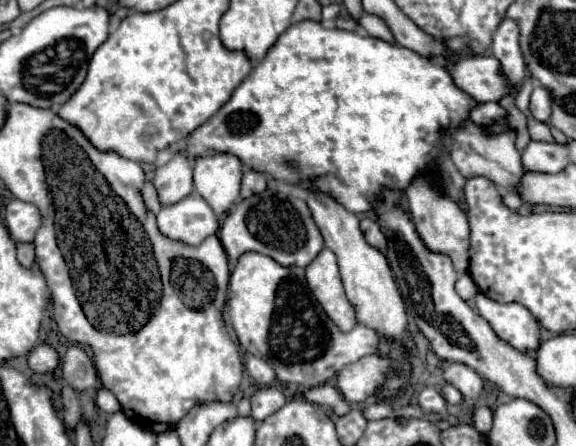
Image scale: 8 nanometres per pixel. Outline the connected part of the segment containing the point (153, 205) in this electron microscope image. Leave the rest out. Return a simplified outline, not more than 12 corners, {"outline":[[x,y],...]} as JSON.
{"outline":[[152,182],[144,186],[142,198],[150,212],[162,208]]}

